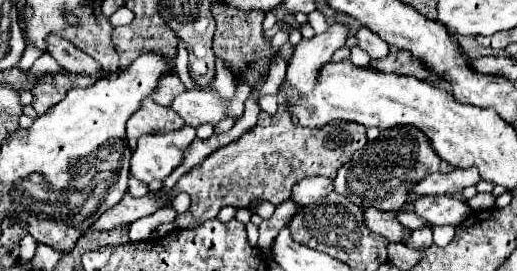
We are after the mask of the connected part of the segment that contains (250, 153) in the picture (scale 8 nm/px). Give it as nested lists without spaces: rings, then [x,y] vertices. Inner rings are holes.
[[[279,104],[277,116],[261,112],[253,130],[243,134],[237,142],[215,150],[209,158],[179,178],[171,194],[187,192],[192,203],[185,213],[176,216],[174,225],[181,229],[196,228],[217,216],[219,208],[227,204],[245,208],[269,200],[277,206],[283,200],[289,200],[293,186],[303,178],[335,178],[337,170],[351,160],[353,152],[367,144],[365,132],[367,130],[359,124],[345,124],[345,120],[337,120],[337,124],[327,124],[325,128],[295,126],[285,104]]]

